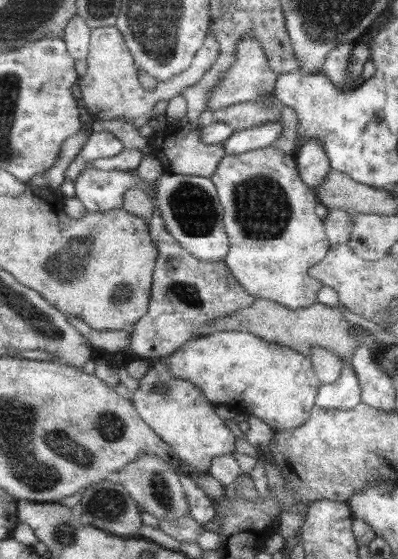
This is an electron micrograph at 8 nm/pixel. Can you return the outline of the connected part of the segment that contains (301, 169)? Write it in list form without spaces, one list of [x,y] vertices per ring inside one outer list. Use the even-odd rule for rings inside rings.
[[[309,139],[294,156],[299,178],[310,188],[310,192],[318,195],[318,186],[324,182],[326,174],[332,168],[326,150],[317,142],[317,139]]]

